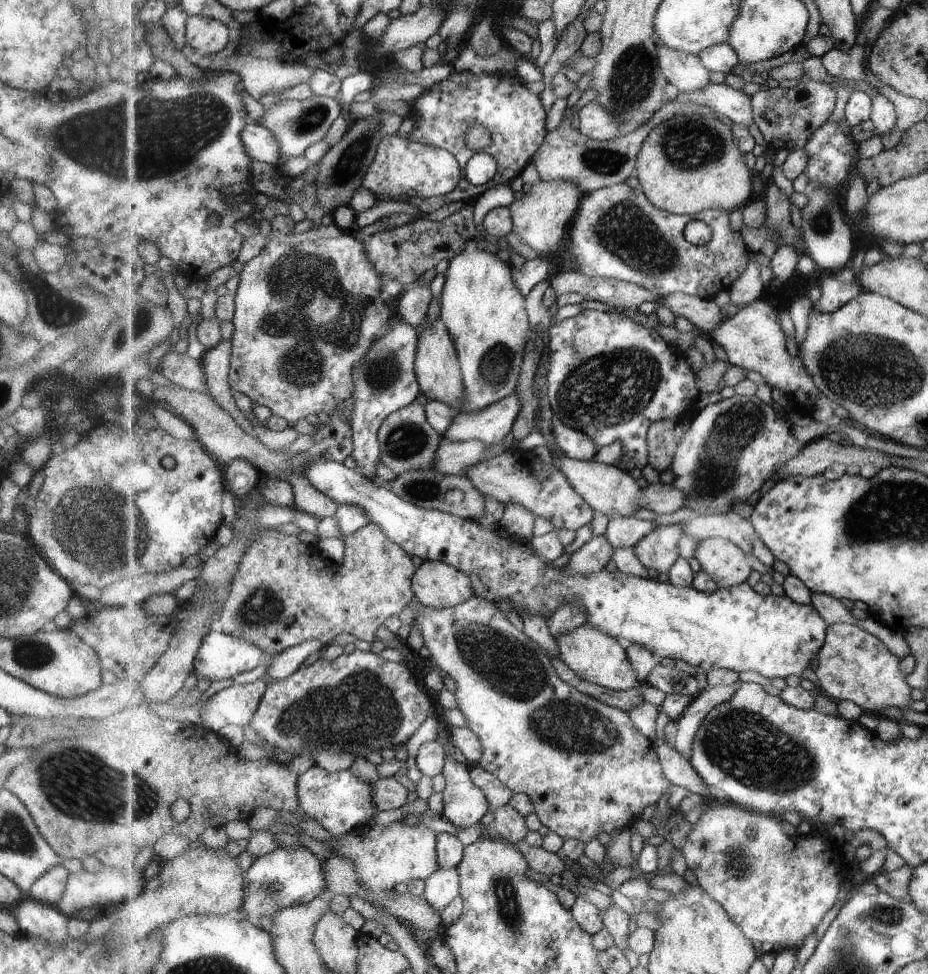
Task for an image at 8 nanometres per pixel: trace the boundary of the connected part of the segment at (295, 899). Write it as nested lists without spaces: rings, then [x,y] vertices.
[[[280,846],[268,855],[257,857],[247,870],[244,905],[241,912],[245,918],[257,923],[261,918],[273,918],[283,909],[310,903],[327,891],[323,860],[319,860],[311,850],[300,846],[289,848]]]

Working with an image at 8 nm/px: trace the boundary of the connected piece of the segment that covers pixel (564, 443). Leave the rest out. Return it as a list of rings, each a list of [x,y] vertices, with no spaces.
[[[556,419],[553,424],[559,448],[565,454],[582,461],[593,461],[597,458],[600,446],[586,432],[568,427]]]

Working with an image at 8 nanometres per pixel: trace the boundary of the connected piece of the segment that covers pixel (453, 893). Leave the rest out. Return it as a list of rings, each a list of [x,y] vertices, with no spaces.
[[[439,869],[425,880],[425,891],[421,895],[427,902],[442,913],[461,895],[461,879],[457,869]]]

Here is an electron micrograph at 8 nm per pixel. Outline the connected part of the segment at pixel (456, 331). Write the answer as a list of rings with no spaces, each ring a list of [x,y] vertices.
[[[469,241],[462,252],[448,262],[443,276],[445,281],[440,298],[440,316],[454,338],[466,384],[466,405],[461,412],[472,413],[515,394],[518,389],[521,364],[532,330],[527,314],[527,299],[516,283],[510,263],[499,260],[496,253],[481,250],[476,241]]]

